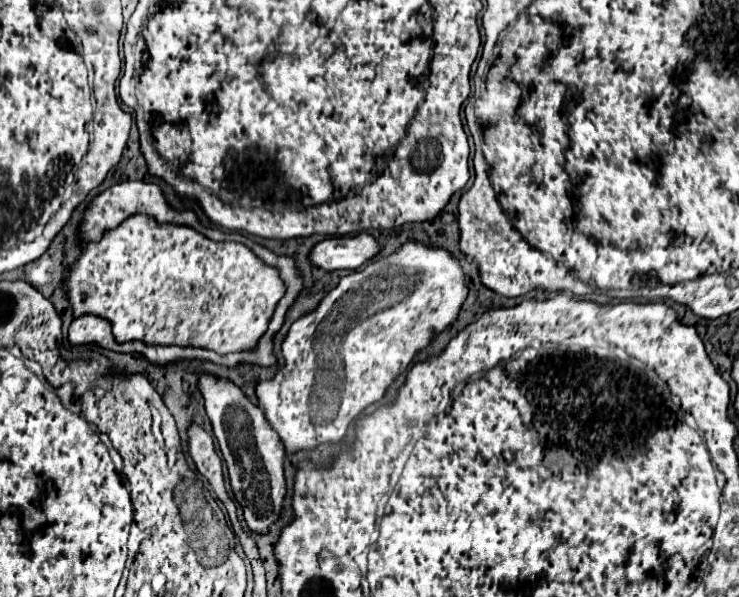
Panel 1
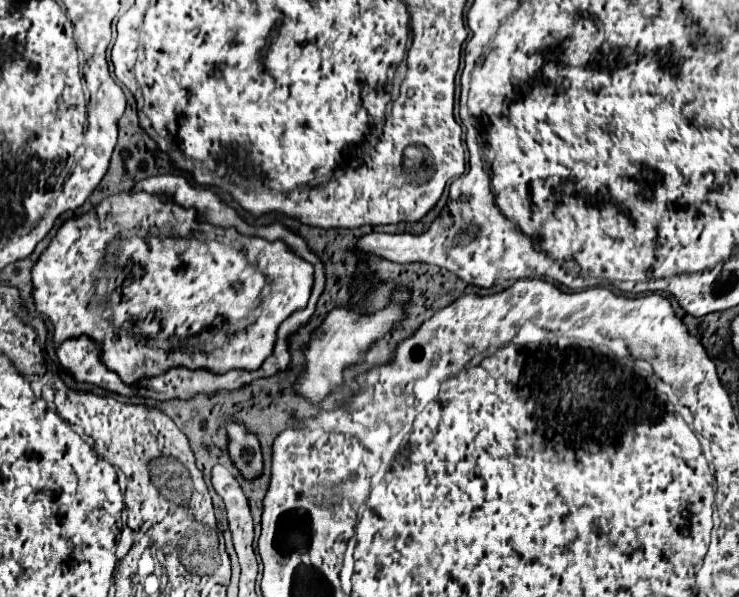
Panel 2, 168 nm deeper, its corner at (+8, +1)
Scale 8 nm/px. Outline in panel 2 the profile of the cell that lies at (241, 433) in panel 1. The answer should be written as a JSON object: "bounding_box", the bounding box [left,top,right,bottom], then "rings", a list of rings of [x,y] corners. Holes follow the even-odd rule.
{"bounding_box":[228,424,262,478],"rings":[[[228,424],[228,438],[230,438],[230,458],[238,472],[244,478],[256,478],[262,472],[262,450],[258,438],[246,434],[246,428],[240,424]]]}

